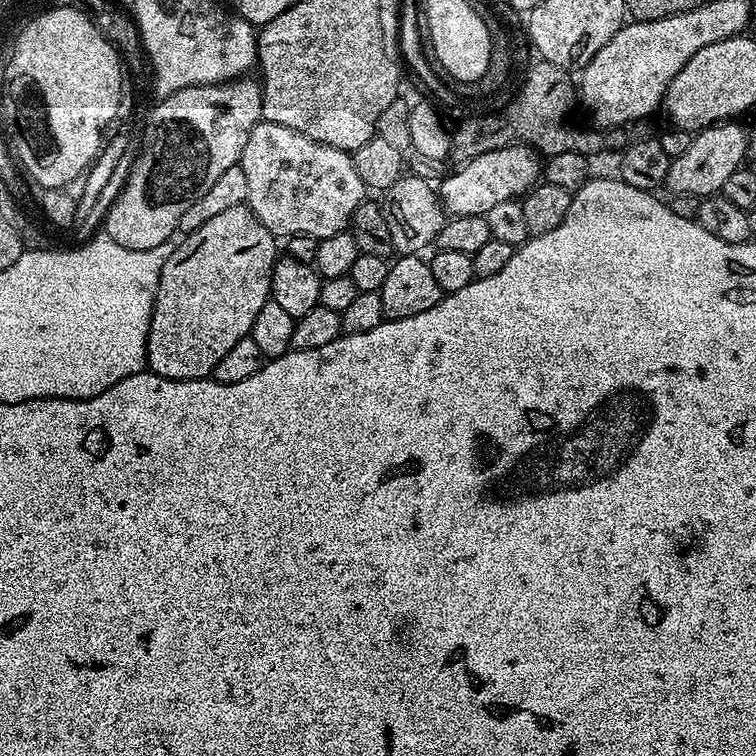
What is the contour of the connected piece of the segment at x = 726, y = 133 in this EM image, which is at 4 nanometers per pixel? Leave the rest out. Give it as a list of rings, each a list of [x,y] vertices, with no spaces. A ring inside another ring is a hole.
[[[740,122],[717,123],[693,135],[690,147],[684,153],[671,157],[666,188],[675,195],[694,195],[699,198],[715,196],[726,186],[726,178],[745,163],[749,133]]]

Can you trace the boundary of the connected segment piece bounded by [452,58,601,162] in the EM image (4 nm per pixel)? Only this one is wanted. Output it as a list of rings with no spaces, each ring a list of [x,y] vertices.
[[[535,59],[520,86],[516,98],[499,114],[473,116],[463,119],[452,135],[452,153],[457,161],[473,160],[491,150],[504,149],[508,145],[527,144],[545,157],[562,153],[582,153],[594,156],[600,148],[601,133],[595,129],[582,130],[567,124],[568,112],[576,104],[575,89],[562,81],[566,76],[549,60]]]

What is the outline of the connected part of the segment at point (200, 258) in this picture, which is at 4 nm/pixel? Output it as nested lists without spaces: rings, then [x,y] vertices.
[[[244,204],[222,210],[222,214],[210,218],[210,222],[198,226],[198,230],[187,233],[183,239],[176,244],[174,254],[166,258],[166,266],[162,266],[148,331],[146,364],[162,378],[203,380],[211,377],[214,366],[218,366],[218,358],[227,354],[234,342],[251,333],[258,310],[270,299],[278,240]]]

